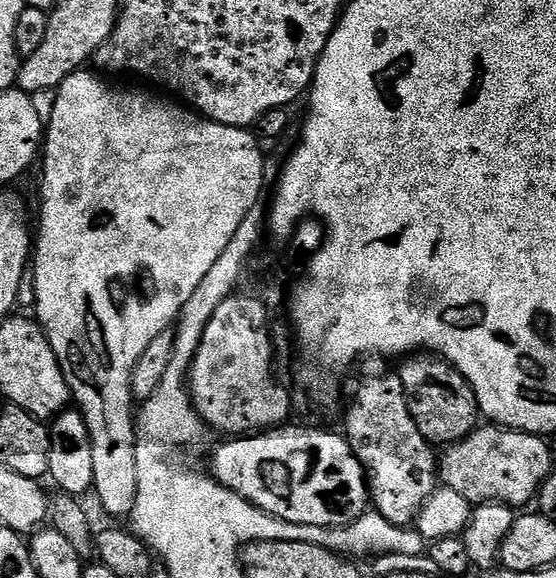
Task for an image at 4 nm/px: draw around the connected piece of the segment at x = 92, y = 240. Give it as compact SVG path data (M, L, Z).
M90 69L74 71L57 87L53 96L54 108L51 109L50 119L48 115L48 122L44 127L46 160L42 163L42 224L39 225L38 231L36 227L36 242L32 247L32 279L34 275L34 299L38 302L36 318L56 353L60 369L70 386L73 402L77 410L82 412L88 425L88 433L92 437L92 461L95 470L93 490L96 495L98 491L98 499L108 514L126 517L134 507L138 492L138 429L132 369L136 369L136 361L140 353L148 349L149 343L160 337L160 333L175 326L178 314L184 309L184 305L188 305L192 293L196 293L200 281L204 281L205 275L208 274L208 269L216 265L220 253L224 253L228 241L232 241L232 233L240 229L240 221L244 221L244 217L248 217L248 213L259 206L262 182L266 179L266 163L262 160L263 144L253 130L220 125L173 98L157 99L146 91L125 91L122 87L113 87L112 84L105 83L101 78L105 79Z

